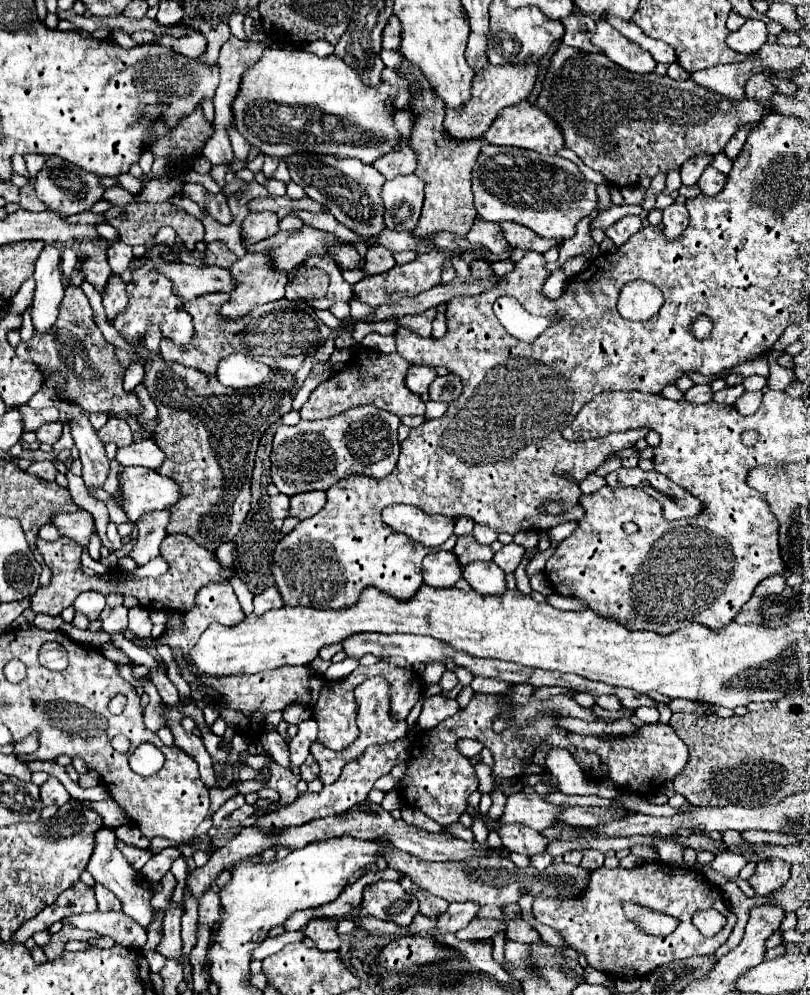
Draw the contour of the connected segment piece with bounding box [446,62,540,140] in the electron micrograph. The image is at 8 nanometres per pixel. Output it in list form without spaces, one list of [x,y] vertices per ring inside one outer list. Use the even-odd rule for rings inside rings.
[[[532,62],[532,64],[504,64],[504,66],[492,66],[488,64],[486,68],[482,68],[482,72],[474,74],[472,80],[472,96],[470,96],[470,104],[466,104],[466,108],[458,108],[458,110],[446,110],[446,130],[454,140],[474,140],[480,138],[486,128],[494,122],[494,118],[498,116],[498,112],[506,106],[512,106],[516,102],[522,102],[530,96],[530,92],[534,90],[534,84],[538,80],[538,70],[540,70],[540,62]]]

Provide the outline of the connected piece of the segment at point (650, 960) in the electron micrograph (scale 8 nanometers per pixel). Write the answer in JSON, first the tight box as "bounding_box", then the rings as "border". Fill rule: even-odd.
{"bounding_box":[534,864,736,976],"border":[[[642,864],[632,870],[624,868],[598,868],[592,872],[588,888],[576,900],[534,900],[534,916],[536,920],[552,926],[562,938],[582,952],[588,958],[588,964],[604,974],[618,974],[618,976],[644,976],[654,968],[668,964],[672,960],[682,960],[690,956],[710,956],[714,954],[732,934],[736,924],[736,916],[726,906],[726,900],[720,888],[712,886],[702,872],[682,868],[682,866],[668,866],[668,864]],[[620,902],[636,902],[644,908],[650,908],[660,914],[674,916],[680,920],[676,930],[668,936],[648,936],[642,928],[630,922],[624,914]],[[716,908],[720,914],[726,916],[726,926],[718,936],[706,938],[696,934],[696,926],[692,924],[692,916],[696,910]]]}

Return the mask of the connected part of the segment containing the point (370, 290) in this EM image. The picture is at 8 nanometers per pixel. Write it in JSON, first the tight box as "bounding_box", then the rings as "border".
{"bounding_box":[352,250,456,306],"border":[[[434,250],[434,252],[428,252],[428,254],[418,254],[416,260],[412,260],[410,264],[404,264],[404,266],[394,266],[392,270],[388,272],[382,272],[378,276],[364,276],[360,282],[356,282],[352,286],[352,292],[354,296],[358,298],[358,302],[362,304],[368,304],[368,306],[380,306],[388,300],[394,300],[394,298],[404,298],[404,296],[416,296],[420,292],[426,292],[430,290],[432,286],[436,286],[440,282],[440,268],[444,264],[446,258],[454,258],[456,252],[446,252],[446,250]]]}

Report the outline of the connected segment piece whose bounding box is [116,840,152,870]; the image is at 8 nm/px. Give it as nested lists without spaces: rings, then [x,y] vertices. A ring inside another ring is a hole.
[[[118,840],[116,846],[118,846],[120,852],[124,854],[124,858],[132,864],[134,870],[140,870],[140,868],[150,860],[150,856],[152,856],[150,850],[140,850],[140,848],[136,848],[136,846],[128,846],[128,844],[124,844],[122,840]]]

